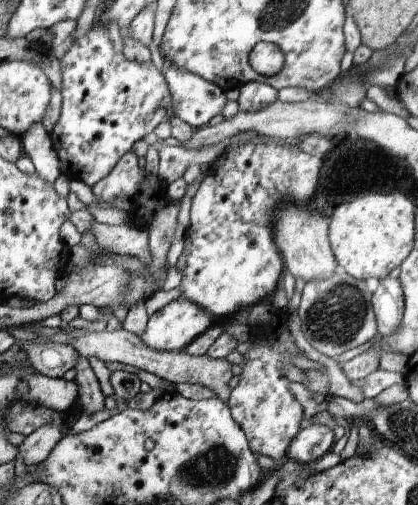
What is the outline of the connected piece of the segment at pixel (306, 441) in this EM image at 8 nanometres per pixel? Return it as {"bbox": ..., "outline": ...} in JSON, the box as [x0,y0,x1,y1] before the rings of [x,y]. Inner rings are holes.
{"bbox":[286,424,334,464],"outline":[[[313,424],[300,430],[288,450],[286,459],[299,464],[309,464],[333,450],[334,430],[321,424]]]}

